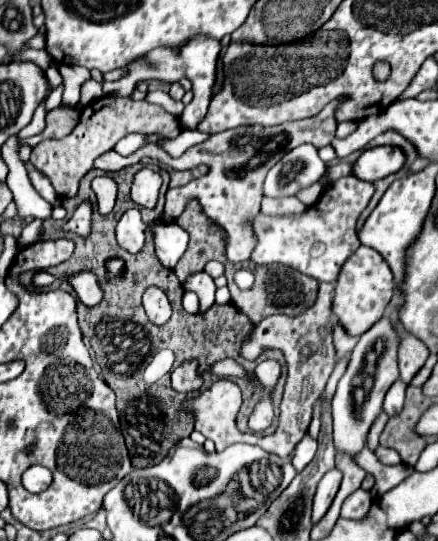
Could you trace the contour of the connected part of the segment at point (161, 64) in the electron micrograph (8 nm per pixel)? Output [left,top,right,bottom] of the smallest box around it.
[104,36,222,130]

